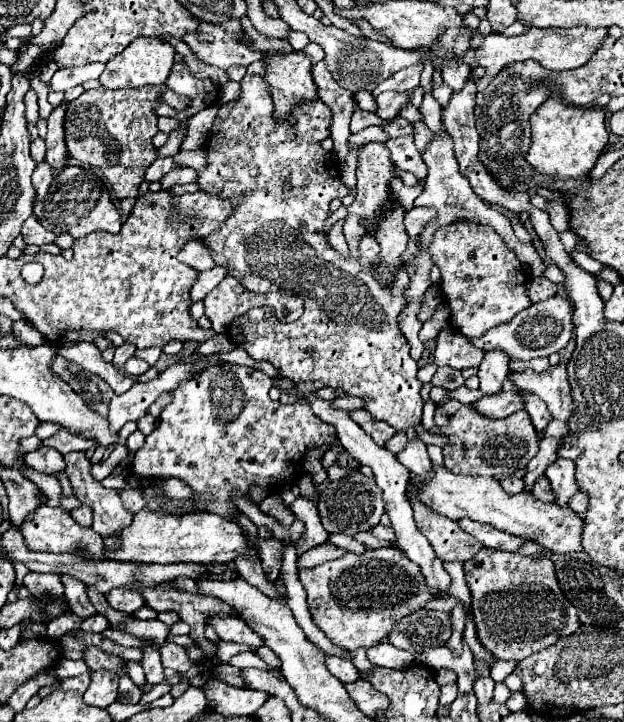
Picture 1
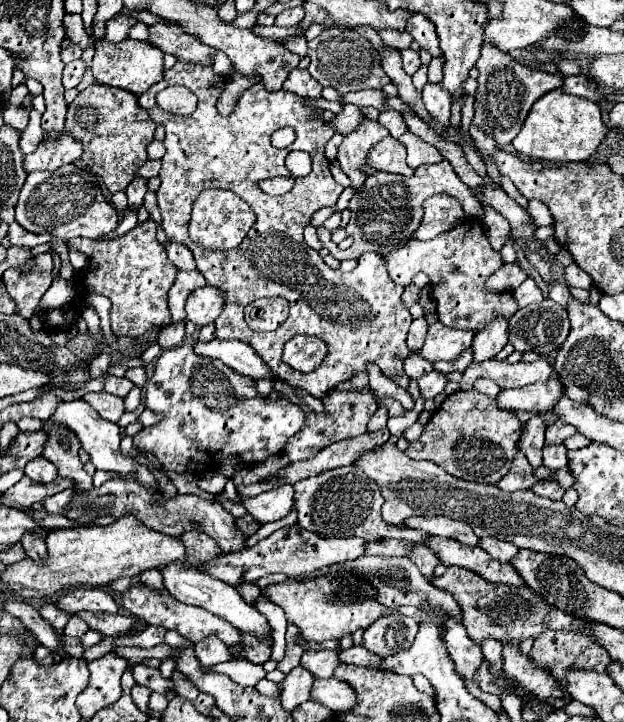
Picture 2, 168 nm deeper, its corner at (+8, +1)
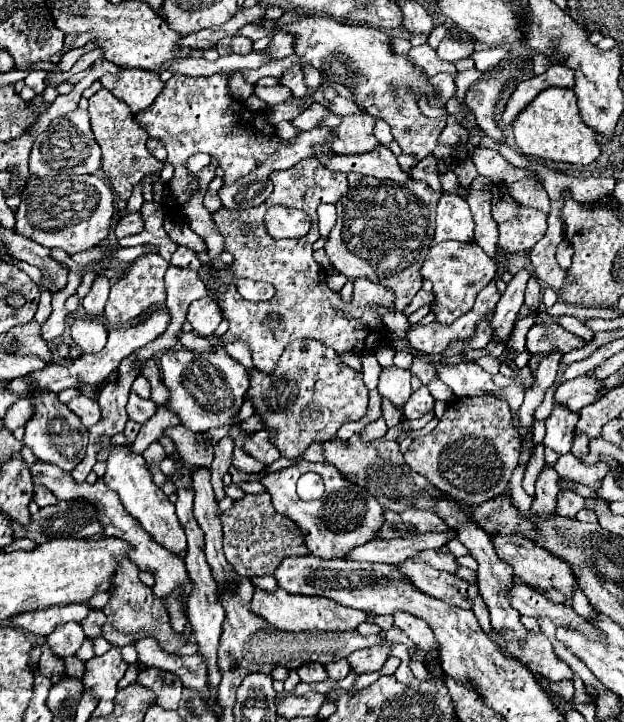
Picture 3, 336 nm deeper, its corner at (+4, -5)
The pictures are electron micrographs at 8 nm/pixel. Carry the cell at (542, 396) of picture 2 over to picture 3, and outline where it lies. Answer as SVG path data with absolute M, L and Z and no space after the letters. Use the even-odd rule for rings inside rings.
M577 376L573 380L561 382L555 390L553 404L565 406L571 412L579 412L583 406L599 398L599 380L595 376Z

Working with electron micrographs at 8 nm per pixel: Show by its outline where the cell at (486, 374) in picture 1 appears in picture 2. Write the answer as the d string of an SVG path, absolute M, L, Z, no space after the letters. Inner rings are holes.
M497 316L497 320L491 320L487 328L479 330L473 340L473 356L475 362L483 362L493 358L505 344L507 344L507 318Z

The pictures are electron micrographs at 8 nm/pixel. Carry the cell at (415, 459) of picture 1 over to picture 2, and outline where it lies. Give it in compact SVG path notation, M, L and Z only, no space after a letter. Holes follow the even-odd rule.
M415 406L413 410L407 410L407 412L403 412L401 416L393 416L393 418L389 418L389 424L387 424L389 432L391 432L393 436L401 438L403 430L409 428L413 422L417 422L417 418L419 418L421 412L423 412L423 406Z

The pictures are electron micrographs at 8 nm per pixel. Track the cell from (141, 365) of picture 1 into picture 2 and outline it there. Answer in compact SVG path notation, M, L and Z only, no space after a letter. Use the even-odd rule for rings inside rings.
M129 368L125 378L129 378L135 386L143 388L147 384L147 374L145 374L145 368Z

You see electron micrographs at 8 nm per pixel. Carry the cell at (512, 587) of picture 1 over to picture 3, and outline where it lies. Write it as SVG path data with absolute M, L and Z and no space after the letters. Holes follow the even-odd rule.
M405 560L397 566L399 566L399 570L403 570L407 574L407 578L411 578L411 582L419 590L423 590L425 594L439 598L447 604L471 608L475 598L481 598L479 588L475 584L465 582L465 580L457 578L455 574L441 572L431 566L423 566L423 562L411 562L411 560Z

